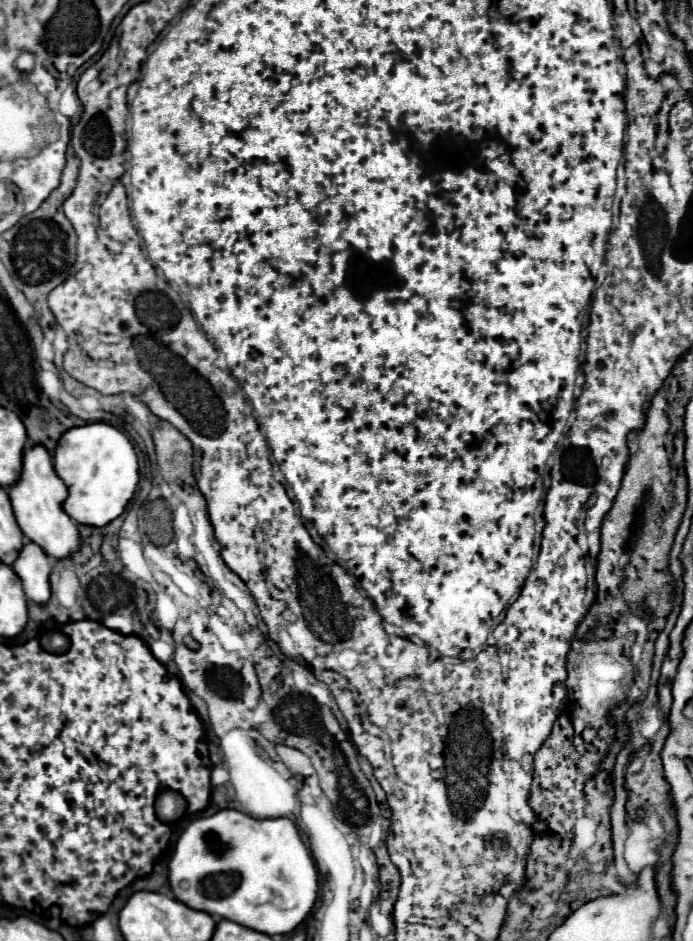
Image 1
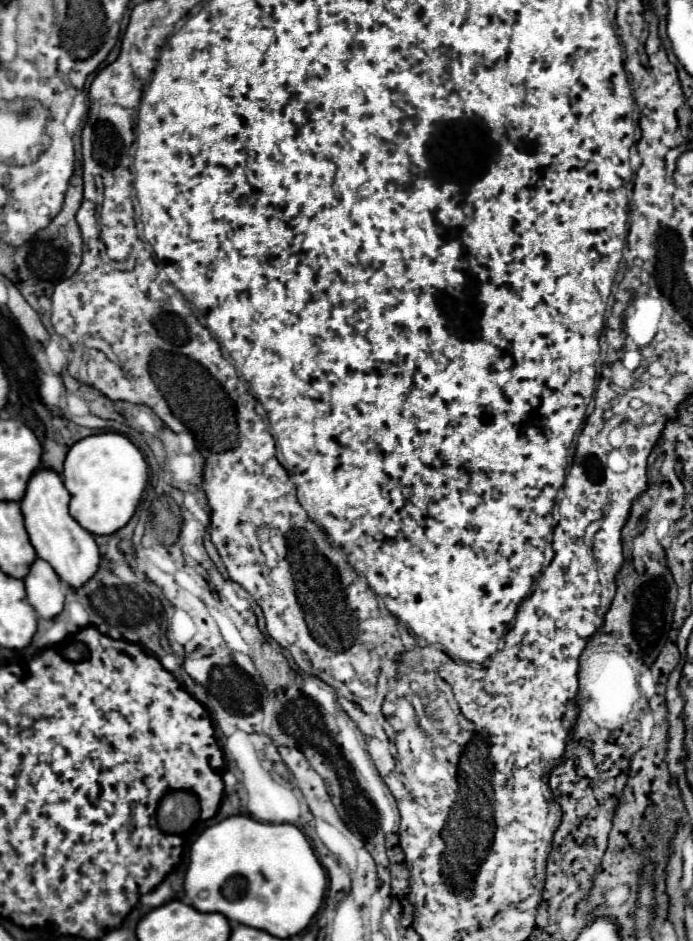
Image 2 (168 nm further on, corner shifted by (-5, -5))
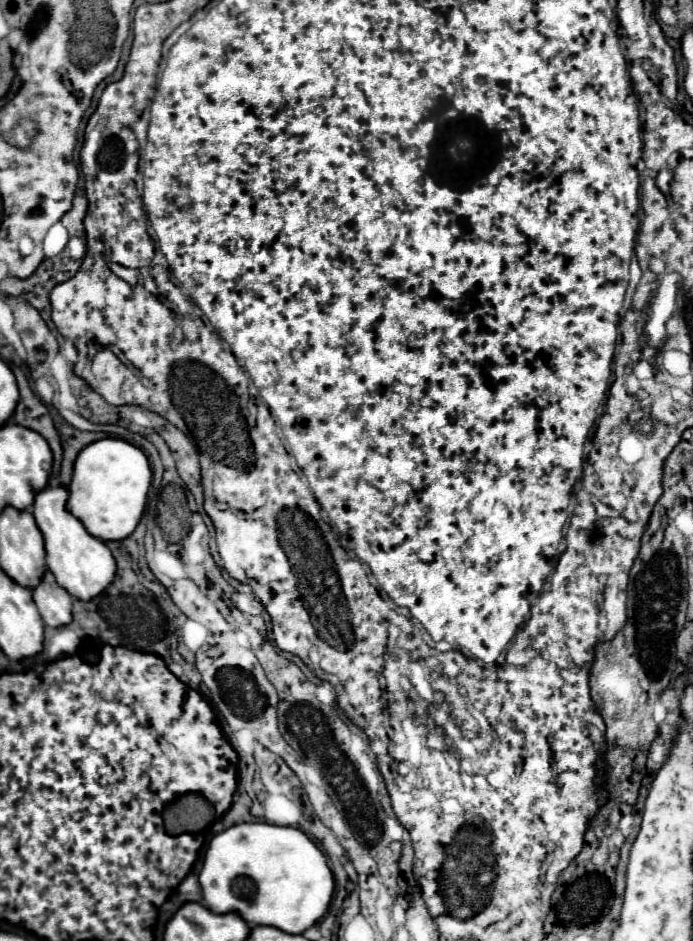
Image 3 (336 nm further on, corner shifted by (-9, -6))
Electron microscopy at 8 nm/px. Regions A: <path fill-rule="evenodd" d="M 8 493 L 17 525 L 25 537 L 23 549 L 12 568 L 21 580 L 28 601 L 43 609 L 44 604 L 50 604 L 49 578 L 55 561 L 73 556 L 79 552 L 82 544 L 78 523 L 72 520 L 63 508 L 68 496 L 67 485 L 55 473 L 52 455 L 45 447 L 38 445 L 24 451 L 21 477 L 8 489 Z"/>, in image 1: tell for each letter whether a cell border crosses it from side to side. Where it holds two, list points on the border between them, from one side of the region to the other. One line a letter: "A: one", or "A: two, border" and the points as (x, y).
A: two, border (25, 540), (34, 541), (54, 561)

